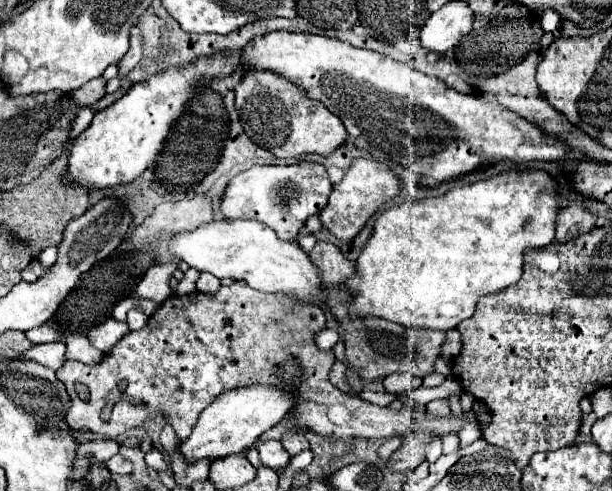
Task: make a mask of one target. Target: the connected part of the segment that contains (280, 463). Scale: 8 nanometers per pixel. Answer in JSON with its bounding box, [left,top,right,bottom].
[257,440,291,472]

